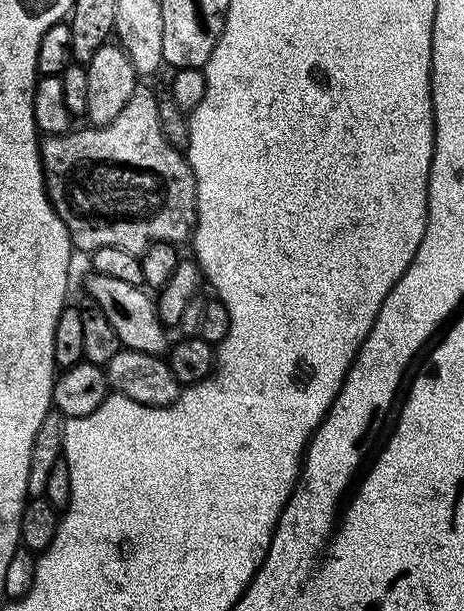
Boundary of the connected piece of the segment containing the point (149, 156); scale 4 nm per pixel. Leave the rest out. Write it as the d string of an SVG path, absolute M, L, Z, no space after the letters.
M138 84L131 92L131 100L127 100L123 112L119 112L119 116L115 116L115 120L111 120L111 124L107 124L103 128L90 129L90 131L90 134L76 134L76 132L51 134L40 139L45 191L50 204L53 205L53 210L59 216L59 220L63 220L74 247L78 251L86 250L86 252L92 252L99 248L123 248L123 252L131 252L140 256L157 242L188 243L193 228L197 224L197 181L193 175L193 169L189 166L188 157L182 151L176 150L163 136L163 128L159 124L159 98L158 95L153 95L152 88L145 86L145 84Z

